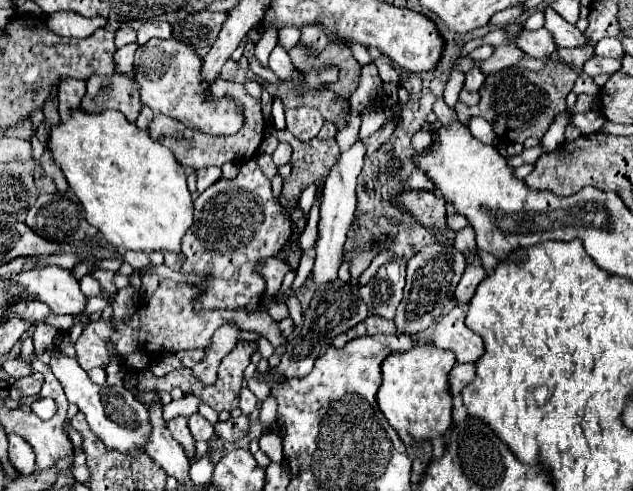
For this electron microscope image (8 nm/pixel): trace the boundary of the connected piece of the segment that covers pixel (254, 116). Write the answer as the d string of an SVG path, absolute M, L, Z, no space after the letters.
M226 79L214 81L210 97L212 99L230 97L230 99L238 101L238 107L242 107L242 115L246 115L246 123L244 123L242 131L238 131L238 135L220 135L220 137L202 135L202 131L190 131L190 127L186 127L184 123L178 123L178 119L166 119L164 115L156 115L154 121L148 127L150 139L168 147L182 167L192 167L192 169L204 169L204 167L210 167L210 165L222 167L228 161L246 163L246 159L254 159L260 151L260 145L264 141L264 129L266 129L264 117L262 117L262 101L248 95L244 91L242 83L234 83L234 81L226 81Z

